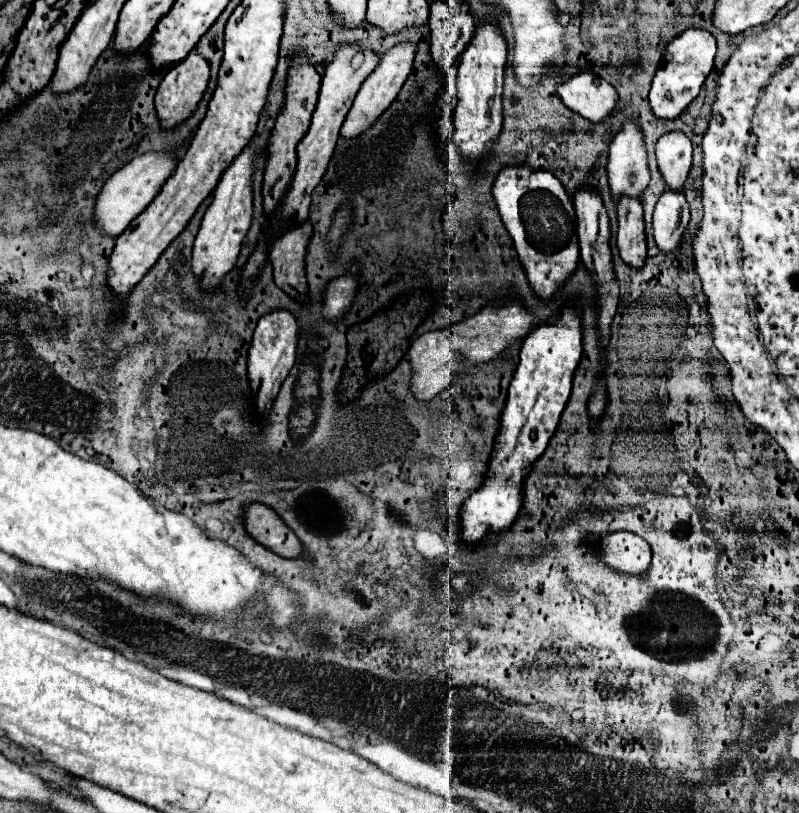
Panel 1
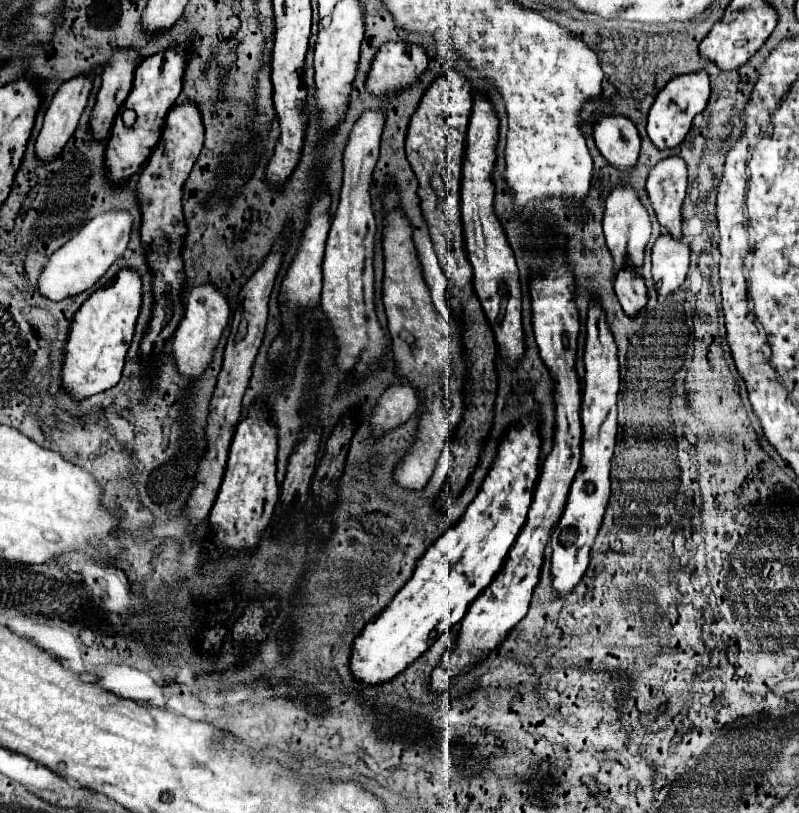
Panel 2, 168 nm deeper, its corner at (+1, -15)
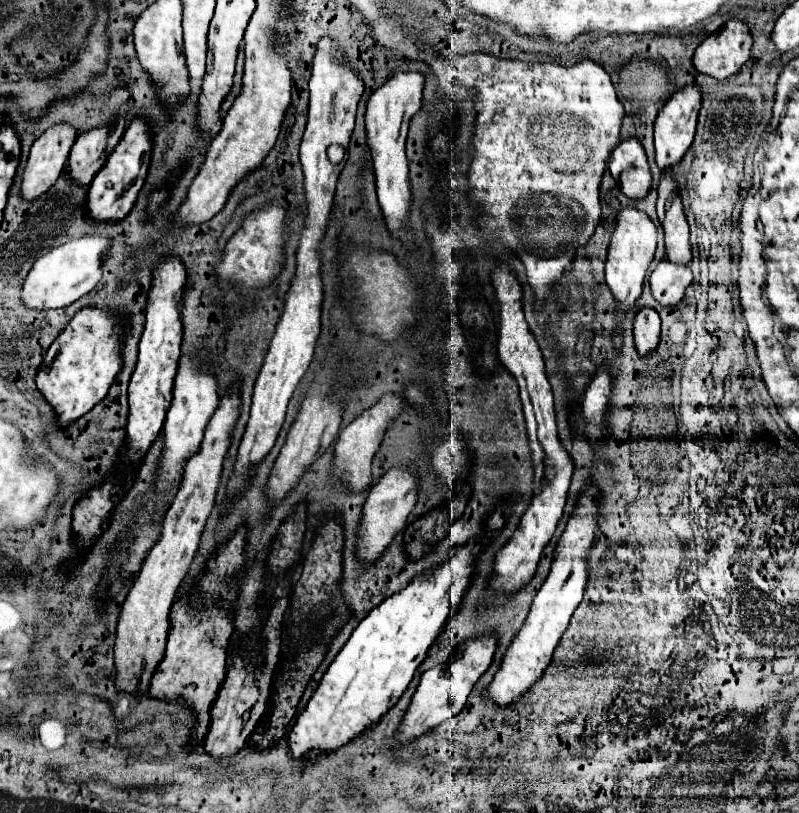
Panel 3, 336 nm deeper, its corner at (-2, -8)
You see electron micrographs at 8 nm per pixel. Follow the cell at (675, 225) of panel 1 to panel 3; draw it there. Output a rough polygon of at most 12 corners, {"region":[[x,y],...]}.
{"region":[[662,260],[650,276],[652,296],[678,306],[690,284],[690,268]]}

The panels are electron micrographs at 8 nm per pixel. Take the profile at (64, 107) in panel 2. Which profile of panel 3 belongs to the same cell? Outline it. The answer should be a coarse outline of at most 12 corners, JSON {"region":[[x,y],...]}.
{"region":[[46,130],[32,144],[20,186],[38,200],[64,170],[76,130]]}

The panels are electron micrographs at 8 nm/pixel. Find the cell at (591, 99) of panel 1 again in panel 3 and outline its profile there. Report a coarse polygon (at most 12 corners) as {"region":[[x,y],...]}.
{"region":[[636,138],[620,142],[608,170],[622,194],[652,190],[646,152]]}

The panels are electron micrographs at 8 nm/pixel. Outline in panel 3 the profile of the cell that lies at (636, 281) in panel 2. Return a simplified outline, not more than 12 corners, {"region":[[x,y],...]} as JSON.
{"region":[[644,308],[634,320],[640,356],[660,344],[660,316]]}

